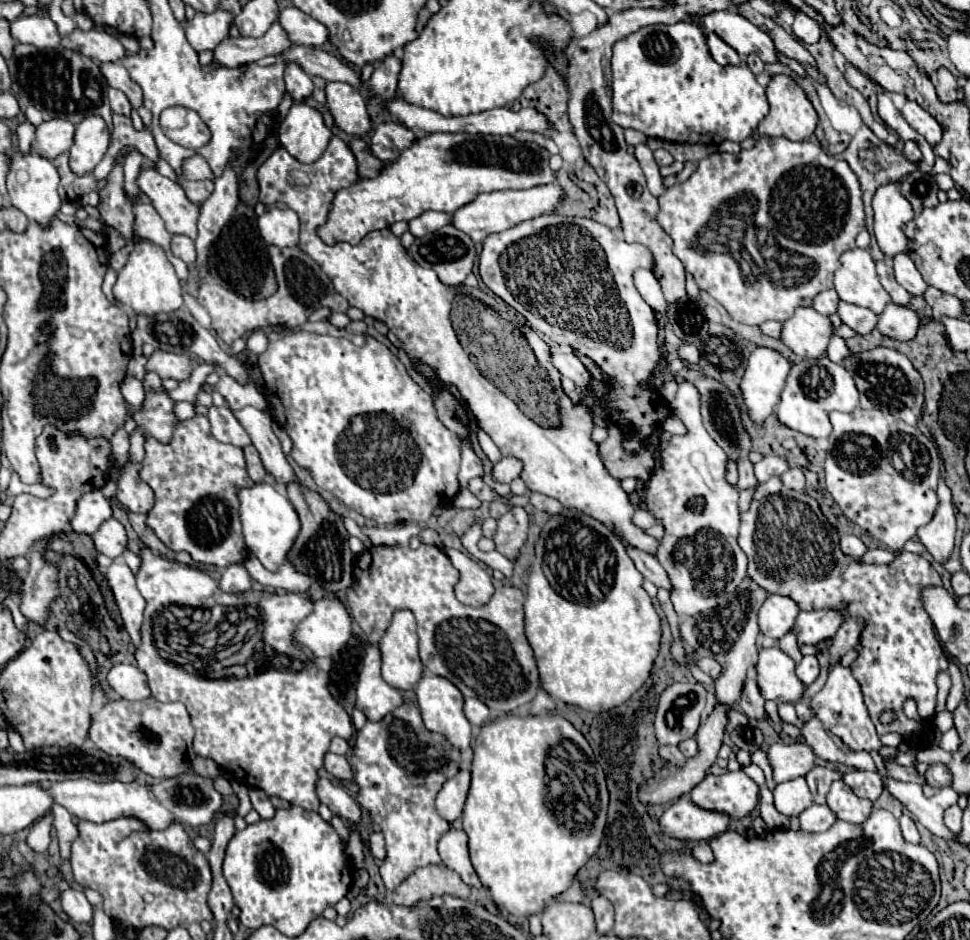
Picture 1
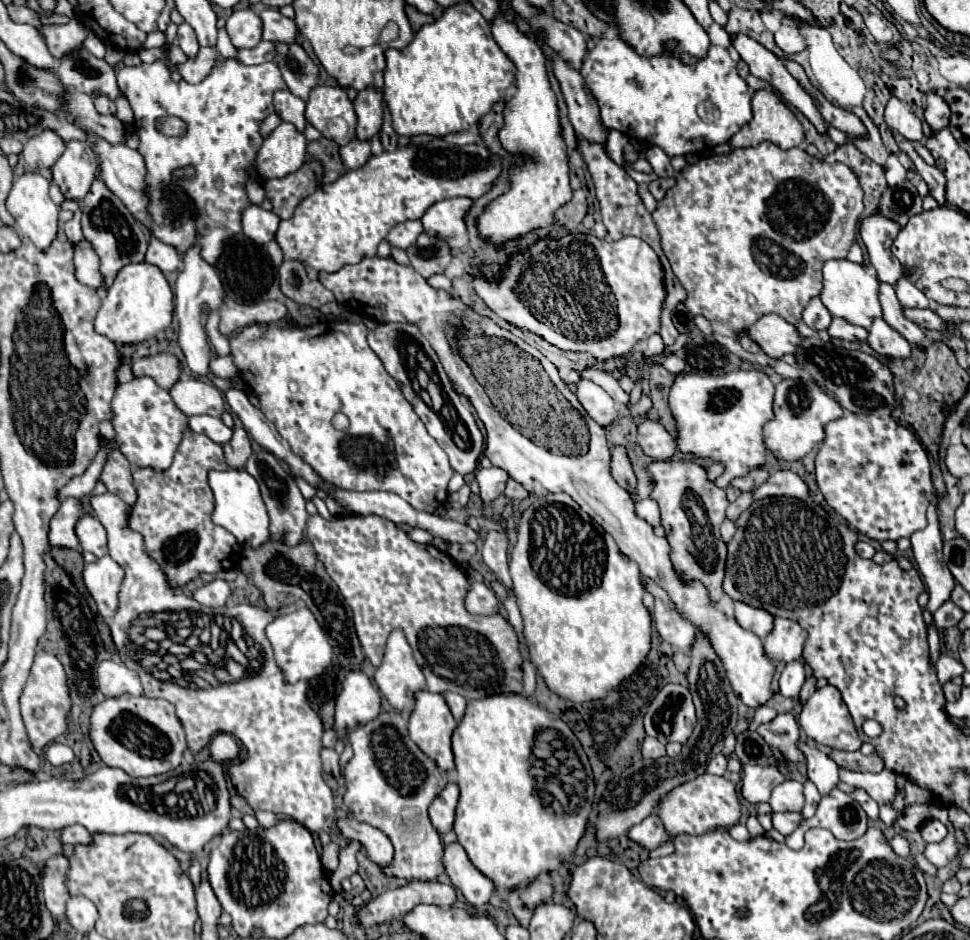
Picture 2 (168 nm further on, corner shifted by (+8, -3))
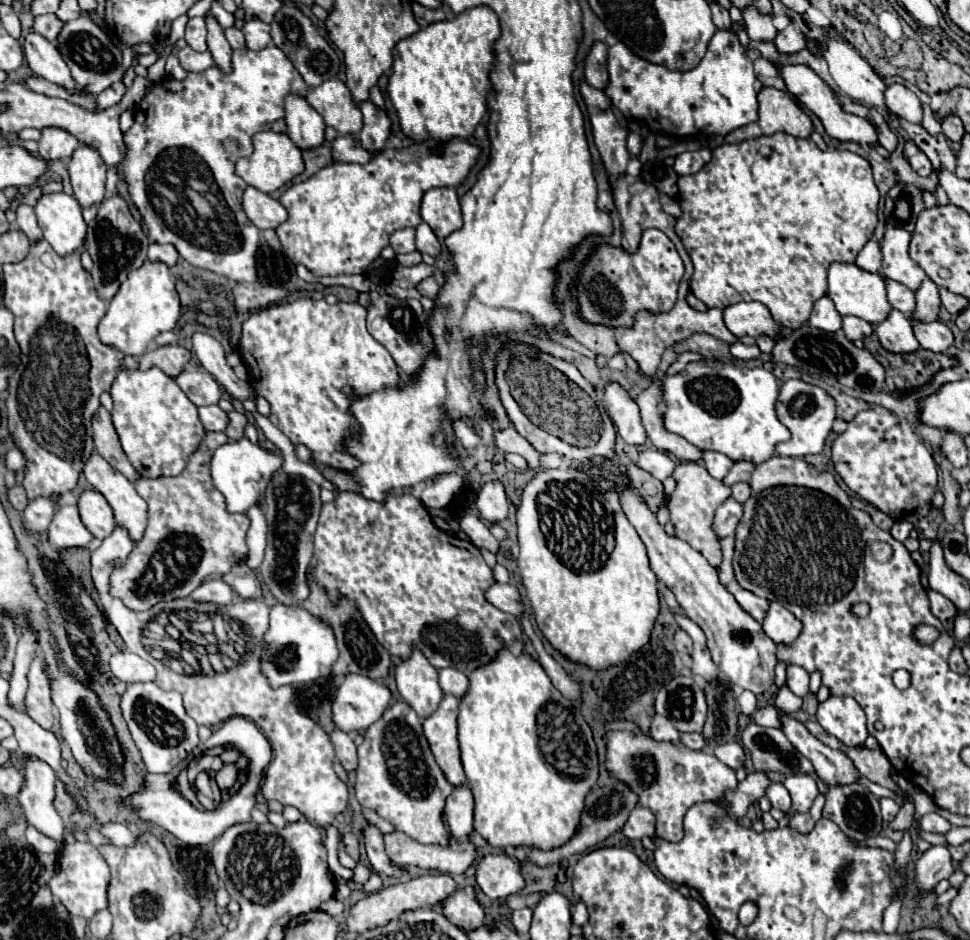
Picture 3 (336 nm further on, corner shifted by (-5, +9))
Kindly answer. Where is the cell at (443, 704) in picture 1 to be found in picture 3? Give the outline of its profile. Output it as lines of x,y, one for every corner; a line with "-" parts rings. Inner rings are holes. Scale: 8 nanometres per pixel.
446,694
438,710
424,720
424,736
430,744
436,764
440,764
440,770
452,786
460,786
466,782
456,738
456,716
458,700

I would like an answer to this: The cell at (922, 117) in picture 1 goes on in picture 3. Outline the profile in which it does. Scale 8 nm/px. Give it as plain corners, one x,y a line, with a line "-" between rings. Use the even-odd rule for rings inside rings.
890,84
884,90
884,100
886,100
888,110
898,114
900,118
904,118
912,124
922,122
922,104
916,98
916,94
912,90
908,90
904,84

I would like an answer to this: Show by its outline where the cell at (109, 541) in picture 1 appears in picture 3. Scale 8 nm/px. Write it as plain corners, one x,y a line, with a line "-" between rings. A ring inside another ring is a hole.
84,490
80,494
78,510
80,510
82,524
100,540
110,536
112,530
116,528
116,520
110,504
96,490

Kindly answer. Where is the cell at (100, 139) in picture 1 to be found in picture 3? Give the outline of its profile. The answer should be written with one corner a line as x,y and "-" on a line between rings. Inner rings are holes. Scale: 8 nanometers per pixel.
80,146
70,160
68,166
70,184
74,190
74,198
82,208
100,204
106,194
106,164
100,160
100,154
88,146

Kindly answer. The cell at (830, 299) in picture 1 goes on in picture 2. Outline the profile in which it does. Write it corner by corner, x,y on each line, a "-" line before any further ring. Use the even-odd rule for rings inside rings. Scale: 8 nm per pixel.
813,298
803,312
803,320
807,326
811,326
815,330
827,330
829,322
831,322
831,314
827,312
827,308
823,306
823,302
819,298

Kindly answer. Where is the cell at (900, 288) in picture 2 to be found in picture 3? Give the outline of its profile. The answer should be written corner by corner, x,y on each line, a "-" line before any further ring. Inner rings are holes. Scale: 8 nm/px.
924,280
916,292
916,308
912,310
910,320
934,322
938,320
938,308
940,308
938,286
932,280

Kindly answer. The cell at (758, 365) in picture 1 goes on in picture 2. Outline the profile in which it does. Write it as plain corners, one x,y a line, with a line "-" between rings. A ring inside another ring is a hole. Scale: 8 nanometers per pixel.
735,370
723,376
701,376
701,374
679,374
669,394
669,406
677,420
679,438
677,446
685,454
697,454
725,464
725,472
719,476
719,486
727,488
733,478
745,476
751,468
757,468
765,462
765,444
763,444
763,424
771,420
773,414
773,396
775,386
763,370

